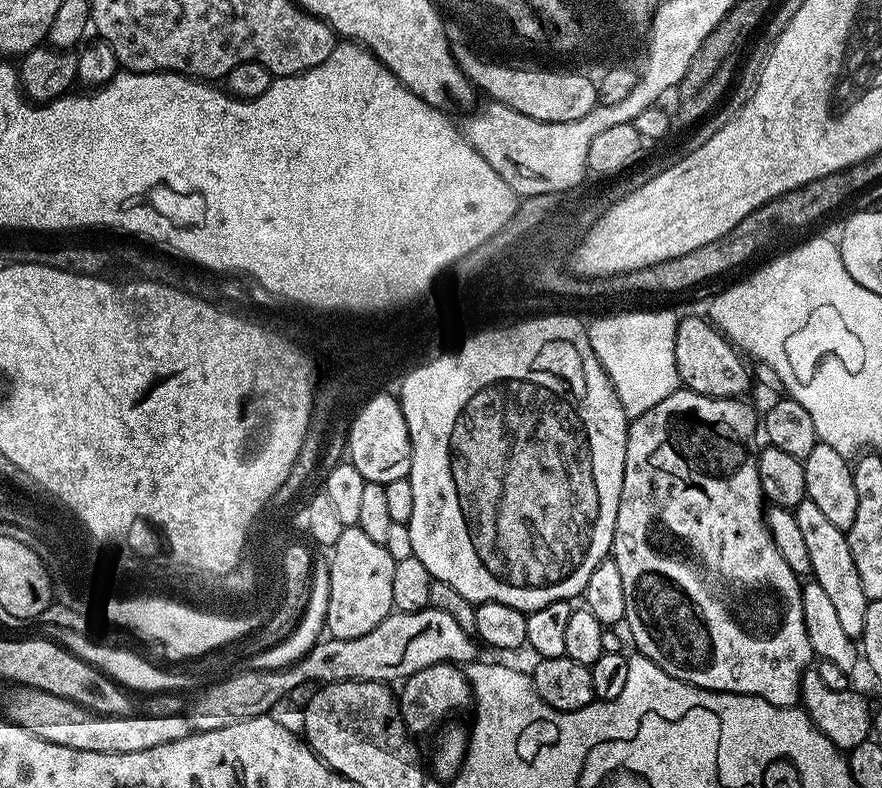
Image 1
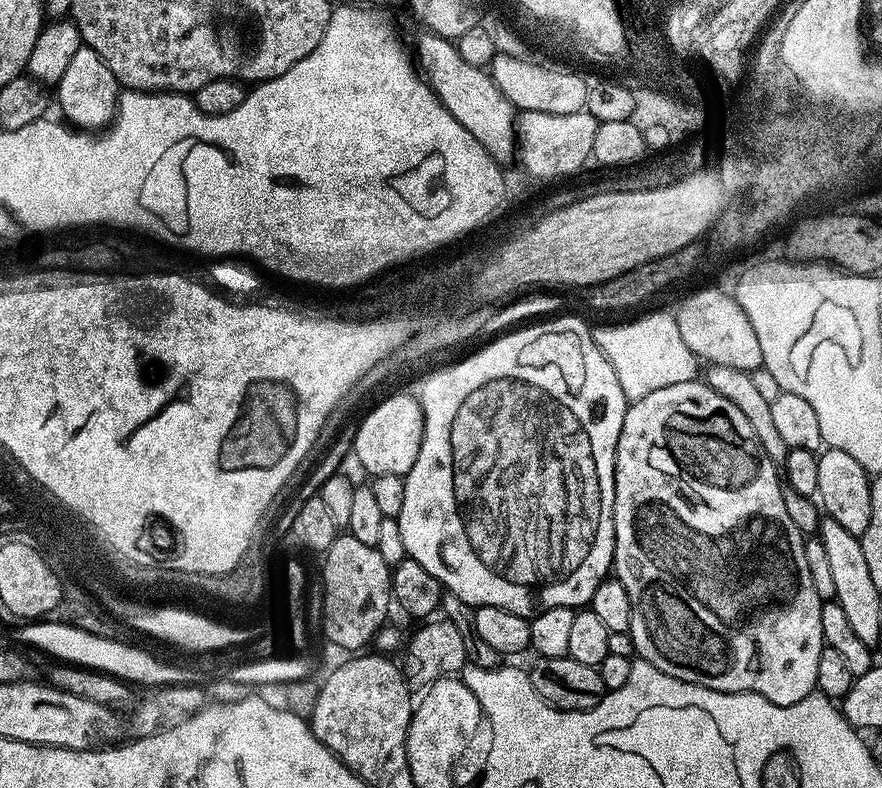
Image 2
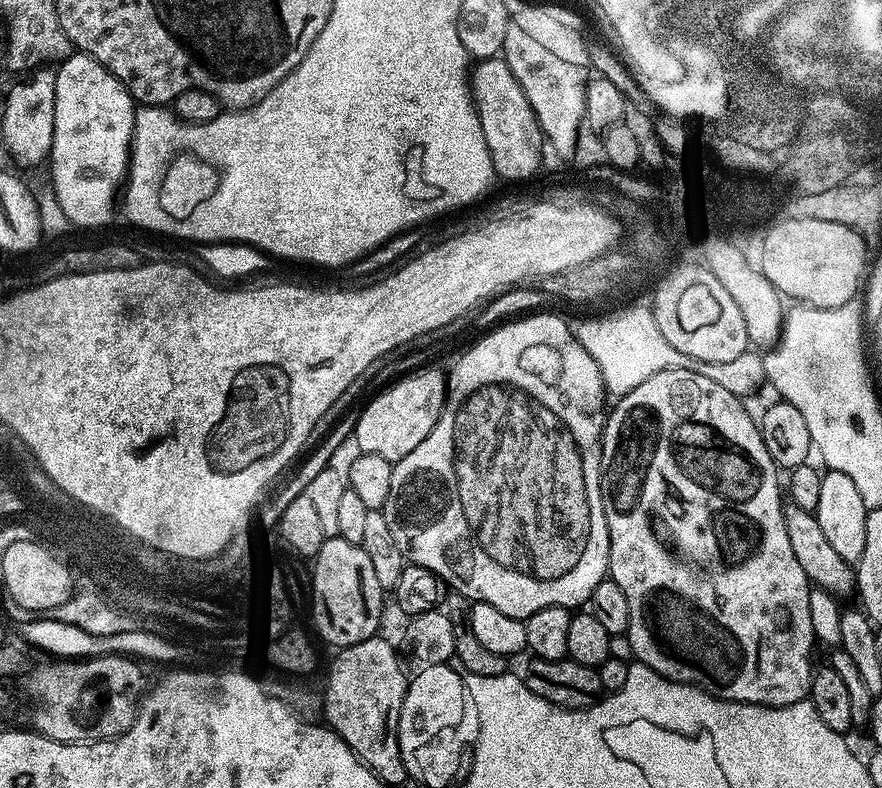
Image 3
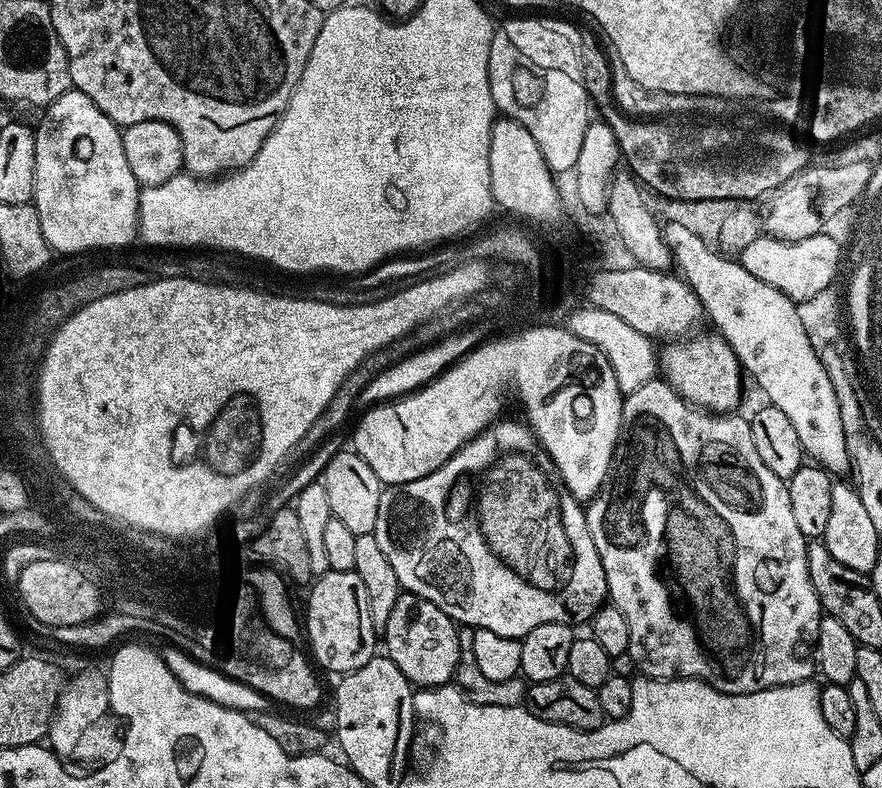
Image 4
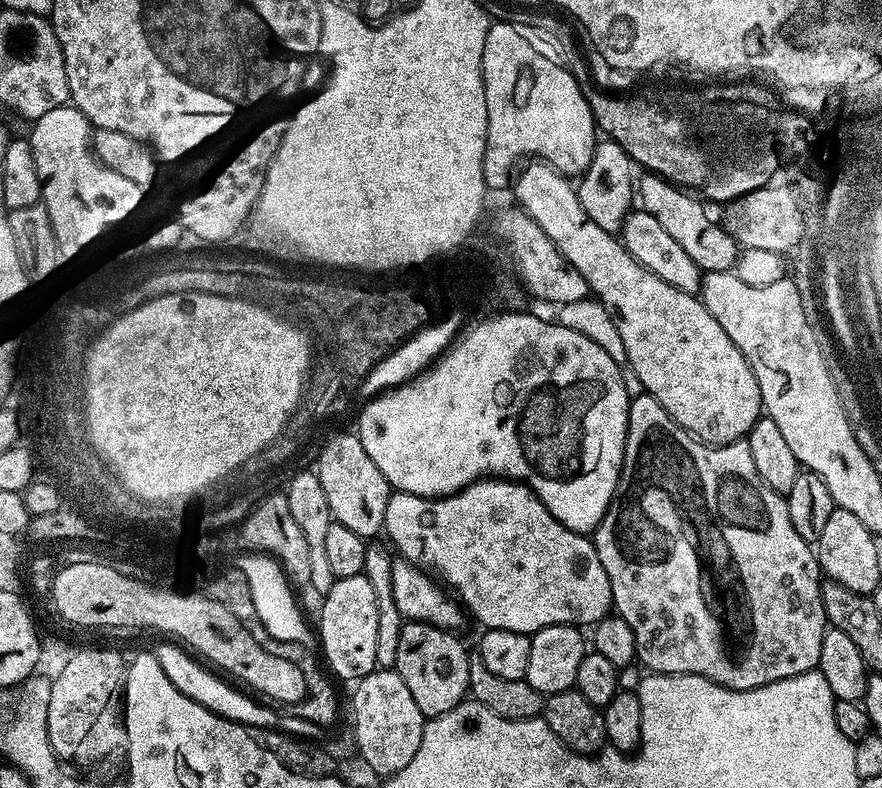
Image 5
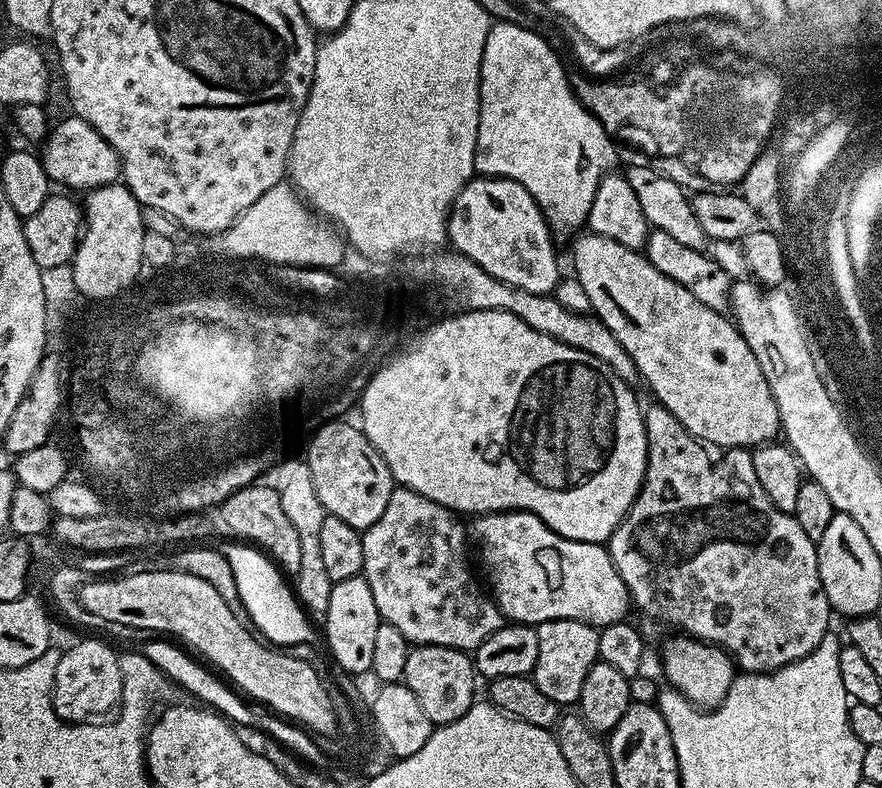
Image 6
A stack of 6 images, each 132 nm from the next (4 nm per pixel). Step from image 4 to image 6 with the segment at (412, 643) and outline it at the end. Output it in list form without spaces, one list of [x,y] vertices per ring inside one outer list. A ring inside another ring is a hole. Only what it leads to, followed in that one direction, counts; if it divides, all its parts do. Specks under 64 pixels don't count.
[[[437,644],[409,647],[402,683],[408,687],[410,694],[414,694],[414,698],[418,698],[418,706],[422,706],[433,726],[458,722],[458,718],[472,708],[477,699],[476,680],[476,665],[467,651]]]

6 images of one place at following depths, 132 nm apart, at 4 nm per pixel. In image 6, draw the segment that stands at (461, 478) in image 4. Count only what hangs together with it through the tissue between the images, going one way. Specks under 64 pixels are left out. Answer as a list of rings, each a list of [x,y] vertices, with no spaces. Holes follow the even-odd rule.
[[[490,512],[470,524],[470,536],[480,547],[488,580],[492,583],[490,595],[509,621],[533,626],[547,620],[577,620],[599,630],[608,624],[625,619],[630,612],[626,582],[612,565],[604,544],[567,540],[546,526],[533,512]]]

